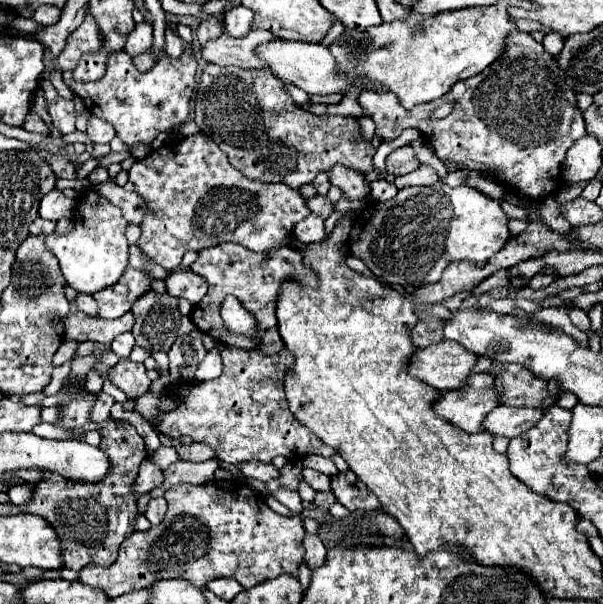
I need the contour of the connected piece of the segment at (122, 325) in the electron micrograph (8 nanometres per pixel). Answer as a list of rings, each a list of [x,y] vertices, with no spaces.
[[[73,313],[63,319],[65,325],[65,337],[71,341],[95,341],[95,343],[105,343],[111,345],[111,341],[121,335],[131,331],[133,327],[133,317],[131,313],[125,313],[119,319],[101,319],[97,315],[85,315],[85,313]]]

